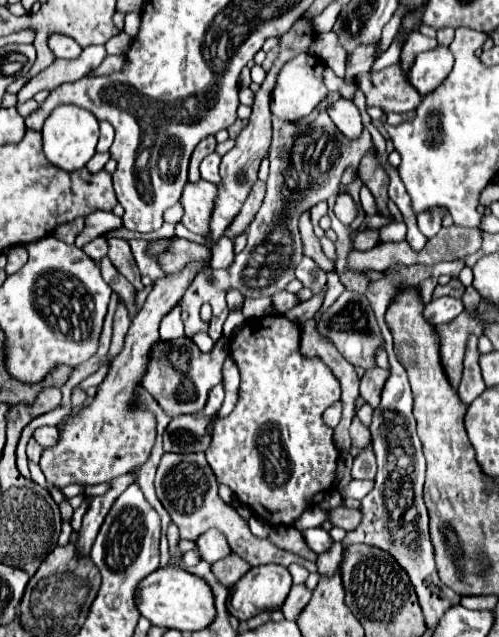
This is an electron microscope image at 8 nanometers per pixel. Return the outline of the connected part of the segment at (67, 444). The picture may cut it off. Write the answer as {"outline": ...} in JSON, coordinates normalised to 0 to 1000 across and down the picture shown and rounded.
{"outline":[[[383,408],[371,421],[351,430],[335,430],[311,440],[291,477],[263,499],[259,521],[251,527],[242,553],[218,568],[218,584],[194,609],[190,628],[142,653],[138,666],[122,675],[122,691],[114,700],[94,703],[82,713],[82,738],[98,760],[126,769],[138,760],[202,760],[238,750],[255,741],[275,738],[299,719],[311,694],[311,653],[263,641],[267,609],[283,600],[295,556],[307,537],[319,534],[323,499],[363,471],[383,440],[415,418],[415,408]]]}

